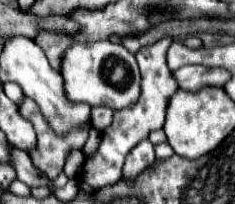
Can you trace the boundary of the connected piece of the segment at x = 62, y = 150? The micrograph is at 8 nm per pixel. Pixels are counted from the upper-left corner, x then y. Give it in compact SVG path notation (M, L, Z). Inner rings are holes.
M26 98L22 102L20 114L32 122L32 126L38 134L38 144L30 152L34 166L40 172L44 172L50 180L54 180L64 170L64 162L66 162L70 150L81 149L84 146L84 142L88 138L88 128L72 130L66 136L56 136L52 132L52 128L48 126L48 122L44 120L38 104L34 104L34 100L30 100L30 98Z

